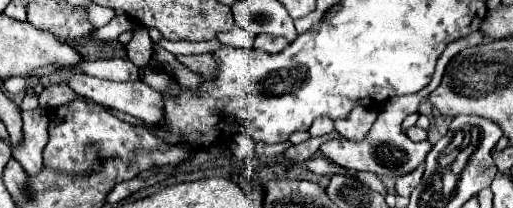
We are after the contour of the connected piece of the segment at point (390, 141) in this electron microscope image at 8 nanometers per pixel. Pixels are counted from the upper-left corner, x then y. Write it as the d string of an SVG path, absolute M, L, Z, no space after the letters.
M475 31L475 35L467 35L467 39L457 39L455 43L449 43L447 49L443 51L443 55L439 57L439 63L437 63L437 69L433 73L431 83L421 90L421 93L415 93L415 95L403 95L403 97L395 97L395 99L389 99L383 109L379 111L379 117L377 121L373 123L367 139L359 141L359 143L353 143L353 141L347 141L347 139L331 139L327 143L321 145L321 151L331 157L335 163L343 165L343 167L351 167L351 169L363 169L363 171L371 171L375 175L389 175L389 177L399 177L399 175L407 175L411 171L415 171L415 167L423 165L425 163L425 157L427 153L431 151L431 143L429 139L425 141L419 141L419 143L413 143L401 123L405 119L405 115L409 113L417 113L421 101L430 95L435 90L435 87L441 83L441 77L443 77L443 71L445 71L445 65L449 63L449 59L453 55L457 55L461 49L465 47L475 47L479 43L483 43L483 35L479 35L479 31Z

